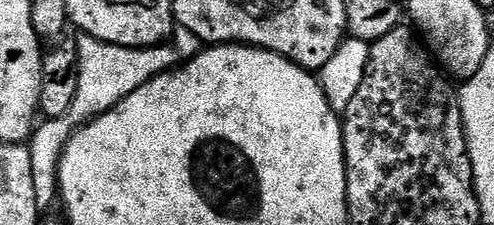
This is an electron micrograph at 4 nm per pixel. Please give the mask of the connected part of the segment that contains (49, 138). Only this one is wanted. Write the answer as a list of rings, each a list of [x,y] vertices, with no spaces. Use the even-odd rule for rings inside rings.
[[[179,27],[170,38],[155,44],[154,47],[118,47],[84,34],[80,34],[78,38],[75,51],[73,50],[74,58],[77,60],[75,92],[69,109],[61,119],[47,119],[43,124],[40,122],[32,130],[29,140],[33,189],[36,204],[40,208],[49,206],[52,199],[55,199],[59,159],[63,155],[67,140],[71,138],[71,132],[94,120],[95,116],[113,110],[121,100],[129,97],[129,93],[141,89],[141,85],[145,85],[156,75],[164,74],[186,63],[188,59],[195,58],[201,50],[197,36],[189,33],[189,29],[184,27]]]

